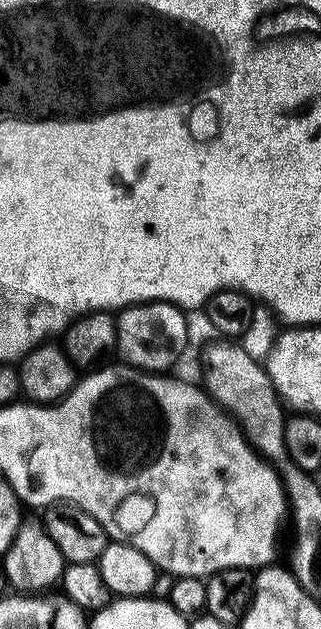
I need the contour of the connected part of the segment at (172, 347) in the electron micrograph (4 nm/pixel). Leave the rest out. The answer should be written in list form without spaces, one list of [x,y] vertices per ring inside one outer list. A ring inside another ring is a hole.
[[[148,301],[118,310],[115,317],[115,347],[118,356],[123,356],[120,358],[132,369],[157,374],[170,370],[167,368],[177,364],[179,356],[187,349],[187,317],[184,310],[167,301]]]

